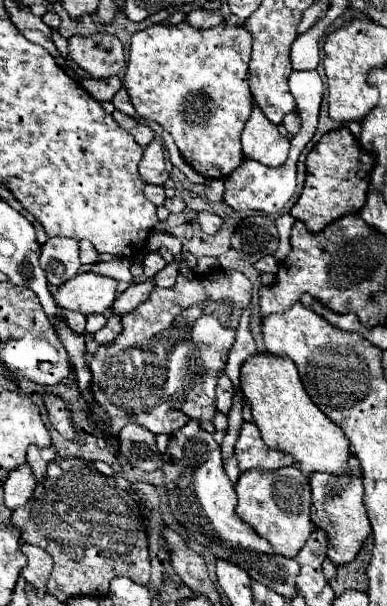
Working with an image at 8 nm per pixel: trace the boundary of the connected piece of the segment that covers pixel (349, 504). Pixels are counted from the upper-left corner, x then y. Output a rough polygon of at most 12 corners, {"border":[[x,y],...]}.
{"border":[[359,460],[311,476],[311,518],[347,564],[369,536]]}

